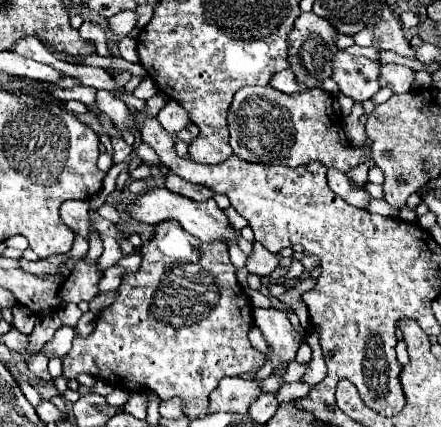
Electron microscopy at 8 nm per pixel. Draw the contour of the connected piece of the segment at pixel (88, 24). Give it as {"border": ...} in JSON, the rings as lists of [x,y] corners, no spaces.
{"border":[[[85,20],[79,28],[79,34],[87,40],[95,40],[95,46],[97,46],[97,54],[99,56],[109,56],[109,50],[107,50],[107,36],[105,36],[105,30],[101,28],[101,24],[93,22],[93,20]]]}

